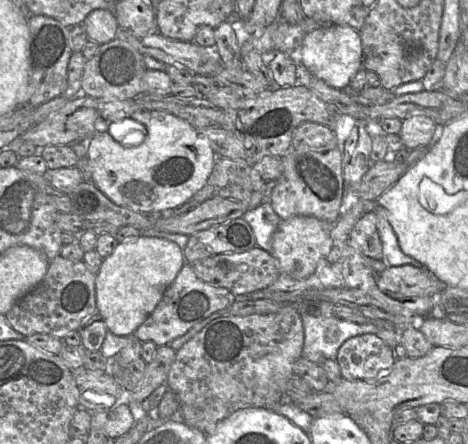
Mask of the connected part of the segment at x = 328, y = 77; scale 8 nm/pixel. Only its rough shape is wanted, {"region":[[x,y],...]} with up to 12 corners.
{"region":[[322,25],[305,35],[300,63],[344,90],[363,68],[357,30]]}

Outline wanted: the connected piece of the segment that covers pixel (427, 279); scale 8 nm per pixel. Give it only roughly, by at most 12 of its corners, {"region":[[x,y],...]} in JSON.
{"region":[[413,265],[388,266],[379,288],[391,297],[440,297],[446,286]]}

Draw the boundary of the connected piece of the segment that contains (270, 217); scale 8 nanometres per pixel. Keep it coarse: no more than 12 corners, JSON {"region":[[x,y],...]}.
{"region":[[262,203],[242,217],[256,246],[271,253],[281,221],[271,204]]}

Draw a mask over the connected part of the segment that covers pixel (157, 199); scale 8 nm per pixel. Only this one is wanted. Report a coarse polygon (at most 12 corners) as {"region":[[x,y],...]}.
{"region":[[157,110],[143,131],[98,132],[93,182],[136,212],[175,209],[216,155]]}

